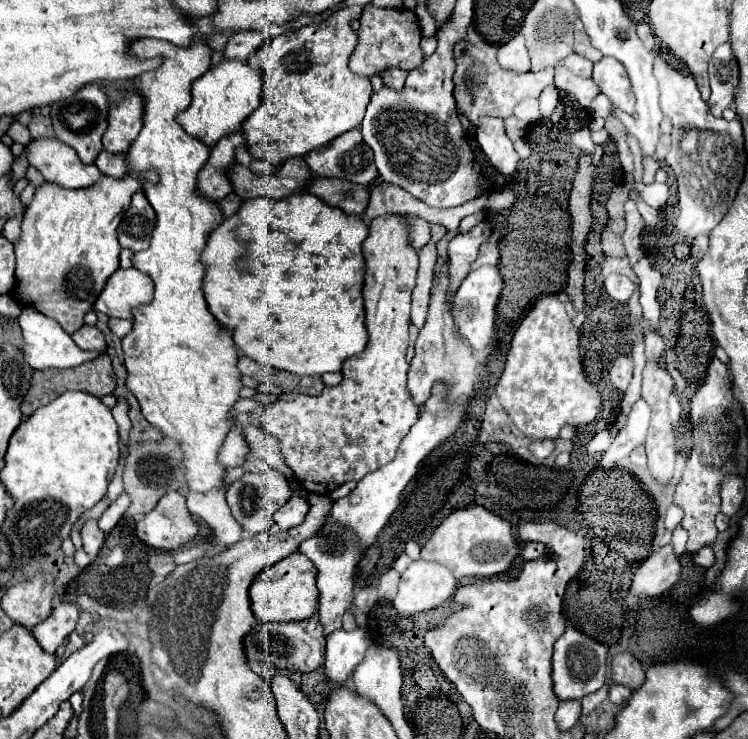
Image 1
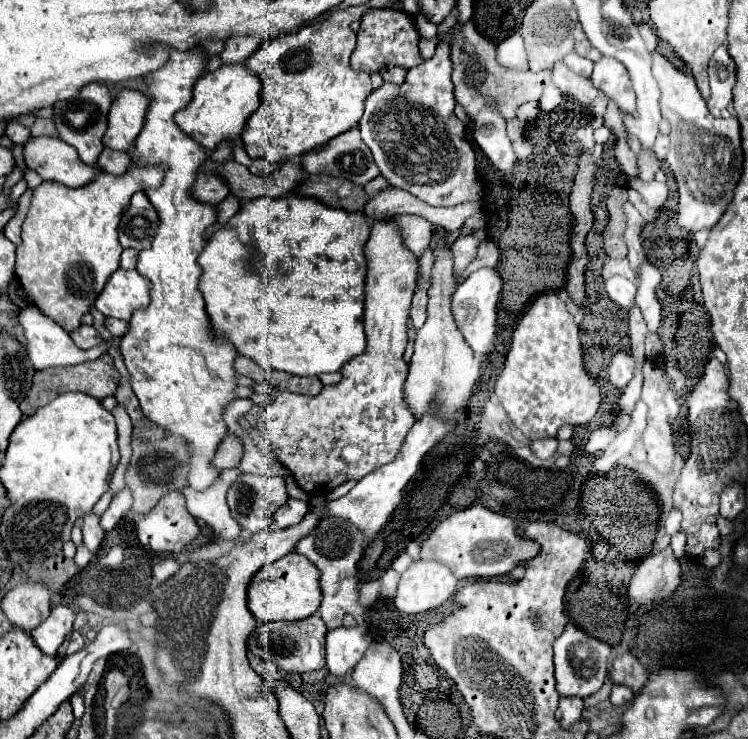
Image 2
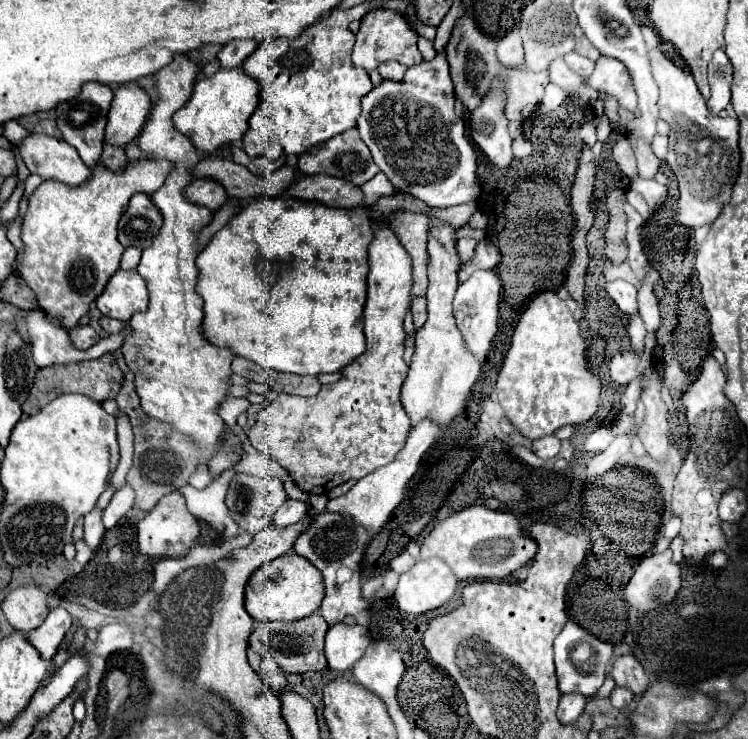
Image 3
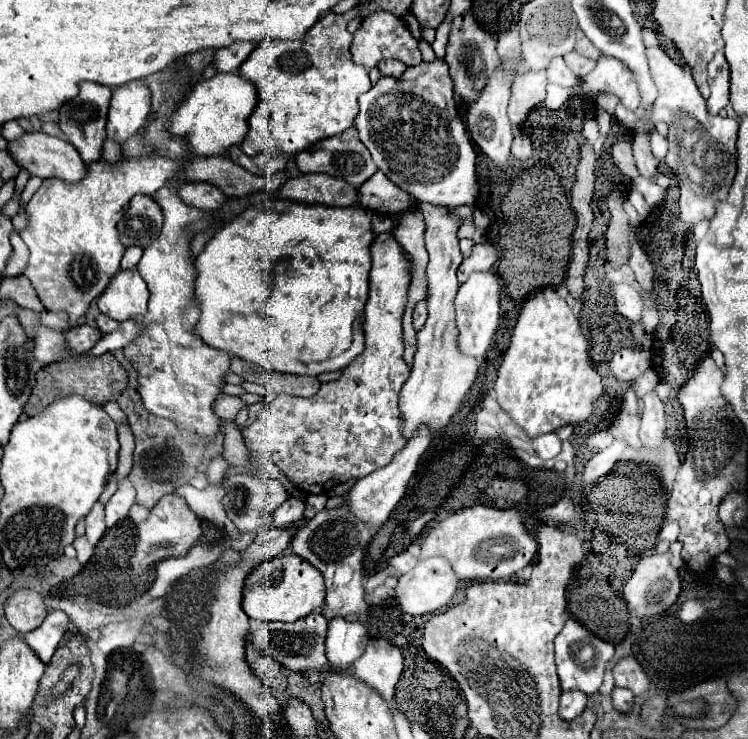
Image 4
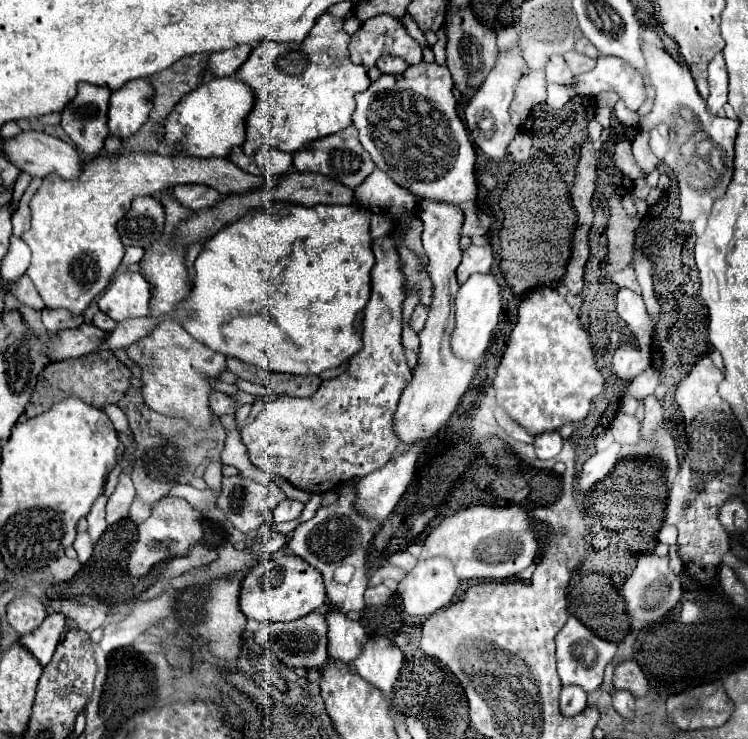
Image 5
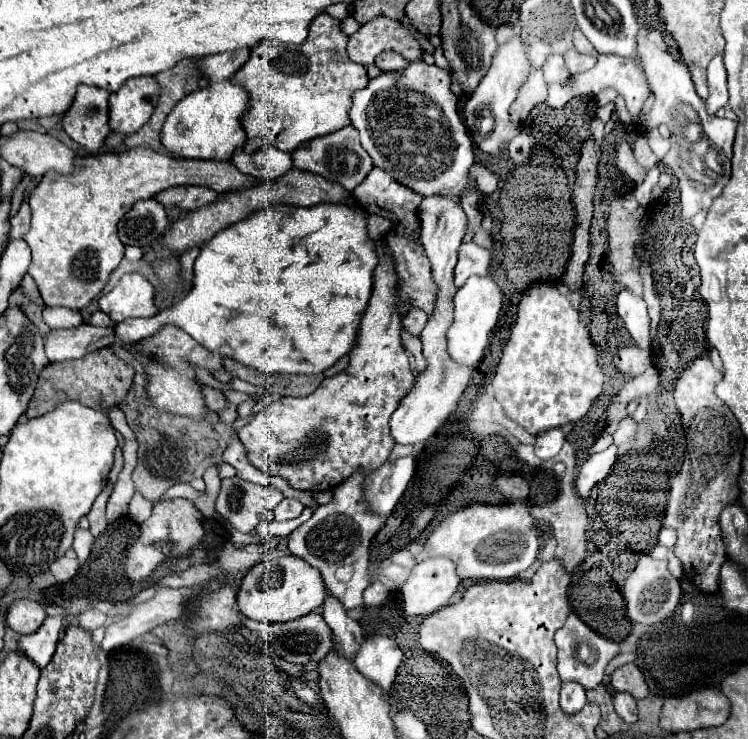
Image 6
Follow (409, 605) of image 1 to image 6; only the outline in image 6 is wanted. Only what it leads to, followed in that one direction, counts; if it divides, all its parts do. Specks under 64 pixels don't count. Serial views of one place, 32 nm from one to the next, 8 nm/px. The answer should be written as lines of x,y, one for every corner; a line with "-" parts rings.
428,558
412,568
408,582
400,588
404,610
410,616
428,616
446,606
456,592
460,578
448,558

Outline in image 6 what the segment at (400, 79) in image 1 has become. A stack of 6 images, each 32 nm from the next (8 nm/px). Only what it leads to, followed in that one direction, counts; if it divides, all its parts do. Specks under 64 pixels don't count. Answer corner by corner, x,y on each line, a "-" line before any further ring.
380,52
374,60
374,64
382,70
382,72
394,72
394,70
402,70
408,66
408,60
404,56
400,56
398,52

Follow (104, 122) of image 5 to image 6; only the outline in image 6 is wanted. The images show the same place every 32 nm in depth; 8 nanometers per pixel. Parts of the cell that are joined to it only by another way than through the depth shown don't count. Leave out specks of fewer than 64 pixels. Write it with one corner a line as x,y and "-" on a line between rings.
82,84
68,112
64,114
66,134
86,152
98,152
110,134
108,126
110,92
98,86

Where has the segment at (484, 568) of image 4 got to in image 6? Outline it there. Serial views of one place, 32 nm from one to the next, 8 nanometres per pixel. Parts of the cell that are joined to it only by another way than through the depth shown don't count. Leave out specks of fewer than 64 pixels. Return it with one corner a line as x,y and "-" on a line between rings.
516,500
508,504
472,504
440,522
424,544
426,556
446,556
458,566
462,580
506,580
532,566
540,548
540,534
530,506

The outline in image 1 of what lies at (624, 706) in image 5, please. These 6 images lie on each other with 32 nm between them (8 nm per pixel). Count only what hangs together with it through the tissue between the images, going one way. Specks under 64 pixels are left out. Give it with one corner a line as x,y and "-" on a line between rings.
612,684
612,686
610,686
610,700
612,700
614,704
624,704
630,696
632,696
632,690
630,690
630,688
620,686
620,684

